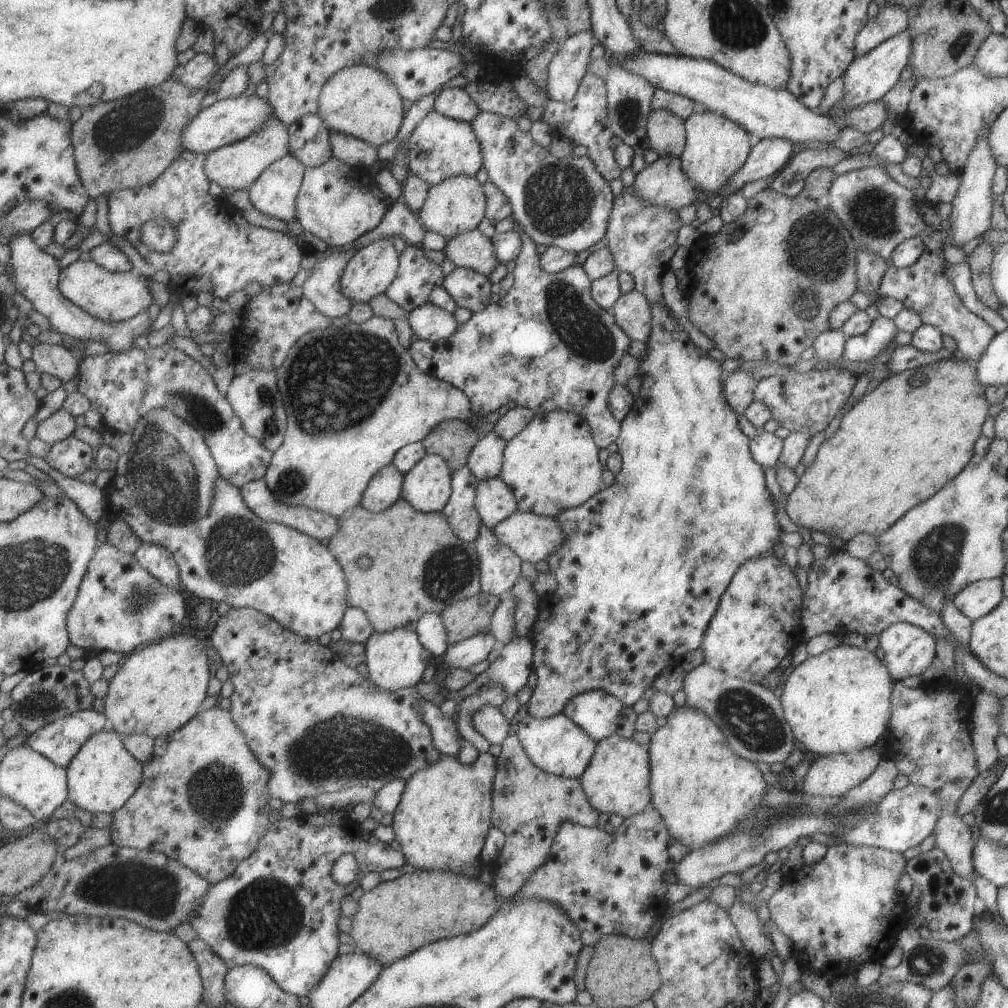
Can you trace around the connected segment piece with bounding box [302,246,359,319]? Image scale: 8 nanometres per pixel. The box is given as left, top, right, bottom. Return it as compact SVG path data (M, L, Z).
M342 247L339 248L340 251L334 252L327 250L325 260L315 264L310 276L302 285L305 297L331 319L349 315L353 307L353 301L342 291L345 270L353 256L359 252L359 248L350 247Z

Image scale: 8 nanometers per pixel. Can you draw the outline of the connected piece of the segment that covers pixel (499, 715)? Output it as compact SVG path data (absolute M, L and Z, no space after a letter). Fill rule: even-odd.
M481 706L473 714L473 726L491 745L503 745L509 737L509 720L497 706Z

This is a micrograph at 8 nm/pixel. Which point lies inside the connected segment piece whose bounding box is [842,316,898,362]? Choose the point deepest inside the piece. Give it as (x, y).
(865, 347)

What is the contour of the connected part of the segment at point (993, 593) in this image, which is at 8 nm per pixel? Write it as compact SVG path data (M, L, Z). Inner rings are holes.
M1000 578L982 579L967 584L953 598L953 606L970 621L986 616L1003 599Z

